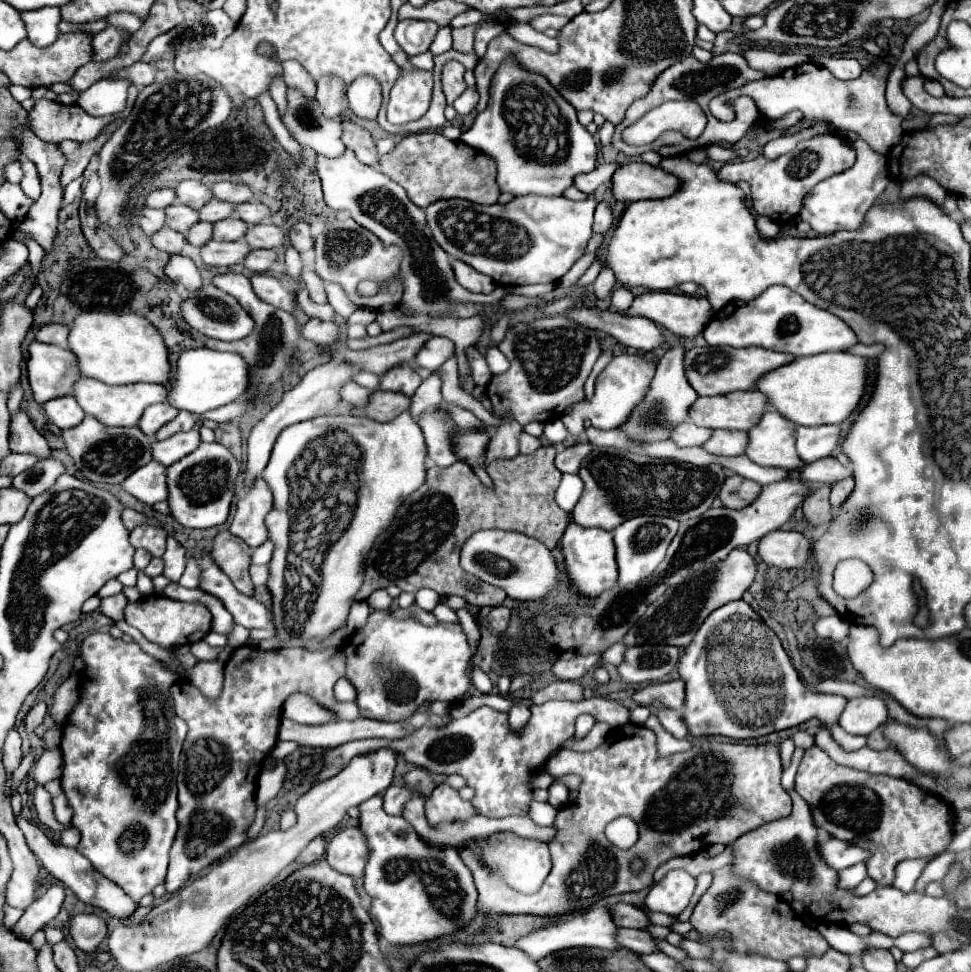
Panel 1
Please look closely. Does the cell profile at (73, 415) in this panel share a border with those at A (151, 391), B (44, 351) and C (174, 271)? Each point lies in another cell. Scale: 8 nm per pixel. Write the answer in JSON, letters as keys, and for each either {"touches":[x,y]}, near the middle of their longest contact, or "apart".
{"A":{"touches":[78,403]},"B":{"touches":[56,397]},"C":"apart"}

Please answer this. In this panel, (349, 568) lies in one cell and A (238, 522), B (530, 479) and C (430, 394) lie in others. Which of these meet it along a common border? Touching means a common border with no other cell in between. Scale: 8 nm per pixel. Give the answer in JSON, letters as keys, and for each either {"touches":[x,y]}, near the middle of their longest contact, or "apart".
{"A":{"touches":[271,506]},"B":{"touches":[386,528]},"C":{"touches":[412,415]}}

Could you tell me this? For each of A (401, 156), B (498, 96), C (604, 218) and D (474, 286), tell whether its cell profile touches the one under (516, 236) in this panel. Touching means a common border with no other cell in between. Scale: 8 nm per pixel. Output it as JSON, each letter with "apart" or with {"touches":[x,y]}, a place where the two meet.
{"A":{"touches":[461,198]},"B":{"touches":[539,194]},"C":{"touches":[593,217]},"D":{"touches":[476,270]}}

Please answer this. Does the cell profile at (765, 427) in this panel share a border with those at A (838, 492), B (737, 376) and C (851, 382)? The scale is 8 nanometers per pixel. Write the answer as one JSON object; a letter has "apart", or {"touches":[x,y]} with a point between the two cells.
{"A":"apart","B":"apart","C":{"touches":[782,416]}}

